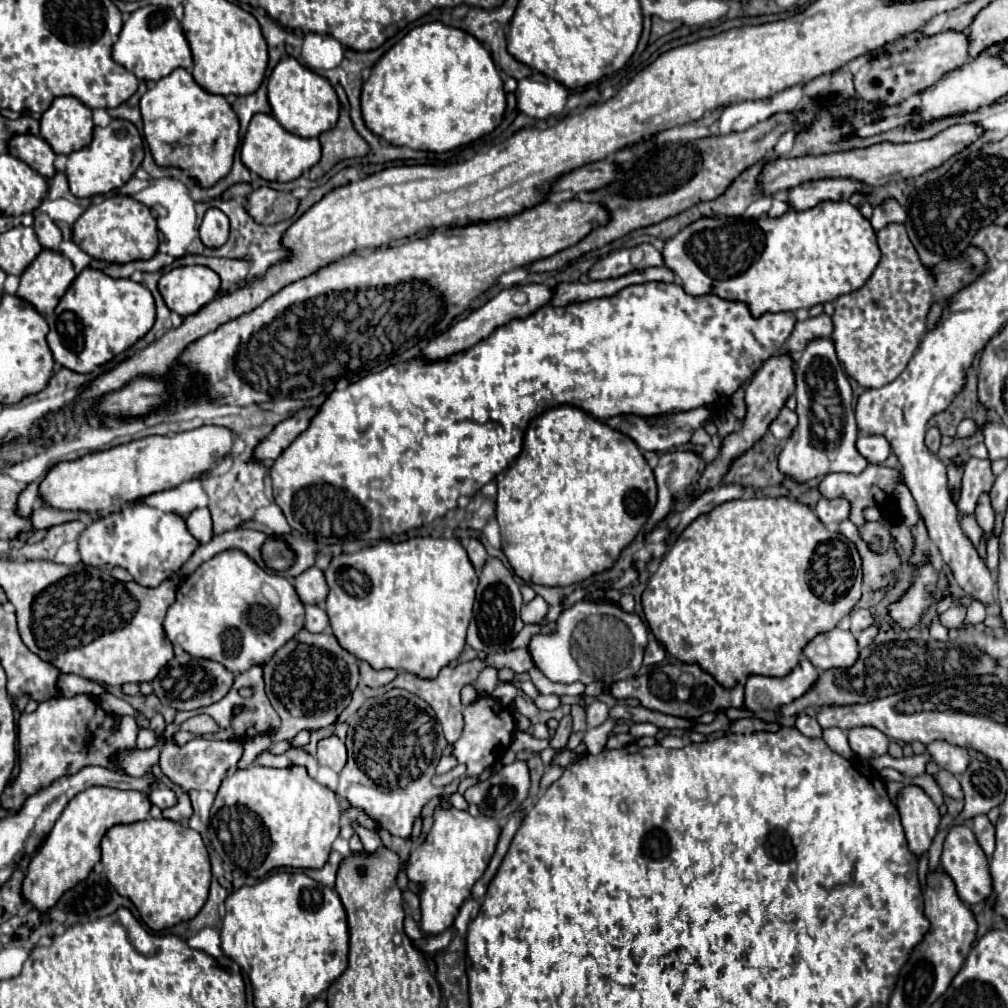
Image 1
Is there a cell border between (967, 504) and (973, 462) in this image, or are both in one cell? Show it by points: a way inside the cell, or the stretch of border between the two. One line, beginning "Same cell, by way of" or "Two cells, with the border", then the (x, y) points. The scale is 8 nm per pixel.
Same cell, by way of (965, 499)

